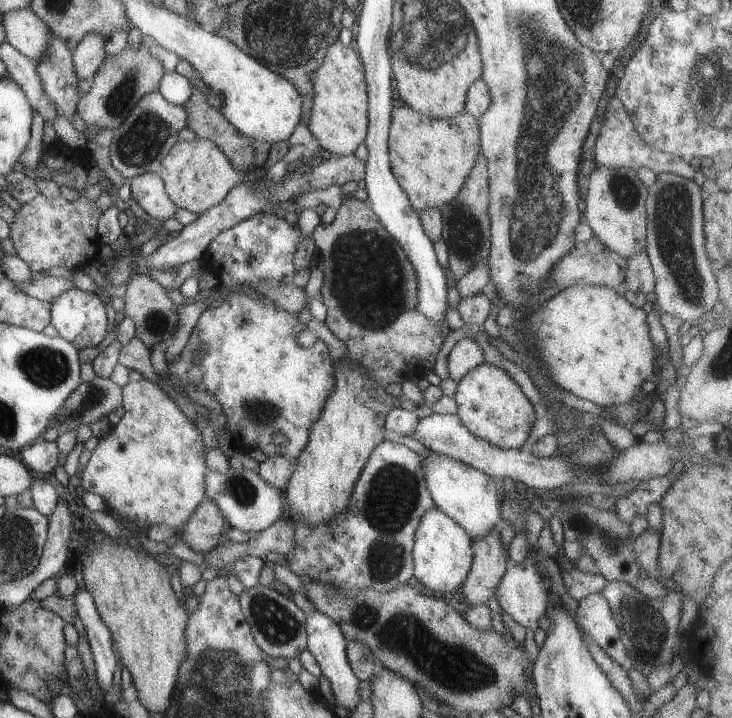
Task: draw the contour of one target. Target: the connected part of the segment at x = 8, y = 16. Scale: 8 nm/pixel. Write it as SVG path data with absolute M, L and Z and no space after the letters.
M31 8L10 10L3 14L6 41L30 60L40 62L48 56L52 29Z

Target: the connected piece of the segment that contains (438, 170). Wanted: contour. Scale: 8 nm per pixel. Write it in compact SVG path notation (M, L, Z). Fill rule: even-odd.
M410 106L393 107L388 136L388 154L390 155L391 169L396 182L408 195L412 208L420 214L430 208L441 209L446 206L458 192L460 186L468 180L472 166L481 152L479 119L466 112L454 118L434 118L421 112L416 112Z

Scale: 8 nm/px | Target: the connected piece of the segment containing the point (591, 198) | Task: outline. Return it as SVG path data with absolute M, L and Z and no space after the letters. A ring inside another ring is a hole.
M598 165L590 174L582 219L587 221L606 249L630 259L646 250L647 196L648 187L642 183L637 171Z

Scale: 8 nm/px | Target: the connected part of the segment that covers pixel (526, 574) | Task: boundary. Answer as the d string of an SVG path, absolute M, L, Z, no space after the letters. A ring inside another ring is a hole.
M530 551L524 562L508 567L498 585L495 597L500 603L501 610L510 614L526 630L535 631L540 626L540 618L546 615L546 610L548 610L548 594L548 588L546 588L542 576L538 574L538 568L534 564L534 552Z

